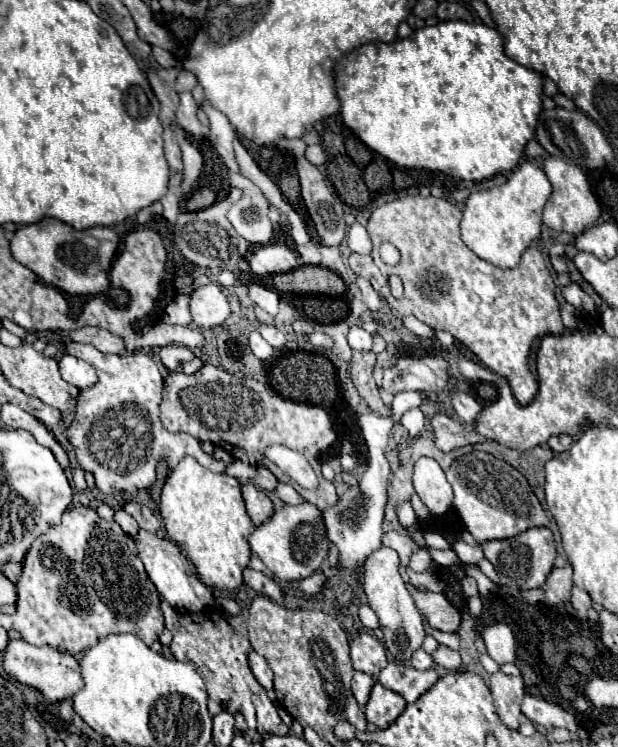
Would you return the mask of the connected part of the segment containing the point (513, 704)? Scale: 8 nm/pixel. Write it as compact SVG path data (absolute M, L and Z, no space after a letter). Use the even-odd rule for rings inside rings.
M504 673L490 675L490 691L494 697L496 713L508 729L518 729L520 703L524 699L524 679Z

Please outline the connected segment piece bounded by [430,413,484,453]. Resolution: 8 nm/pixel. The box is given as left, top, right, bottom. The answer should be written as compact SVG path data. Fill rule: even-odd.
M436 413L430 419L430 425L434 431L434 443L444 453L448 453L456 447L464 447L464 445L484 441L484 437L480 437L474 429L470 429L464 423L448 417L446 413Z

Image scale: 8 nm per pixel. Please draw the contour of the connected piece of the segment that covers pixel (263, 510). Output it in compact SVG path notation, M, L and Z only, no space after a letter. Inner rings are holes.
M252 481L242 483L242 495L246 501L246 511L254 525L262 525L266 519L272 517L274 513L272 499L262 489L258 489Z

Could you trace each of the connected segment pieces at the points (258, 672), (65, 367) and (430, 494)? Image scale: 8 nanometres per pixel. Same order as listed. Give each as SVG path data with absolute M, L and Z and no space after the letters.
M250 651L250 667L252 667L252 673L258 679L258 683L270 691L272 689L272 669L268 667L266 659L262 655L258 655L256 651Z
M66 353L60 359L60 375L78 389L86 389L86 387L90 387L90 385L94 385L98 381L96 371L94 371L94 367L90 363L86 363L86 361L78 359L78 357L66 355Z
M420 457L416 461L414 487L432 515L444 515L452 507L452 487L434 459Z

